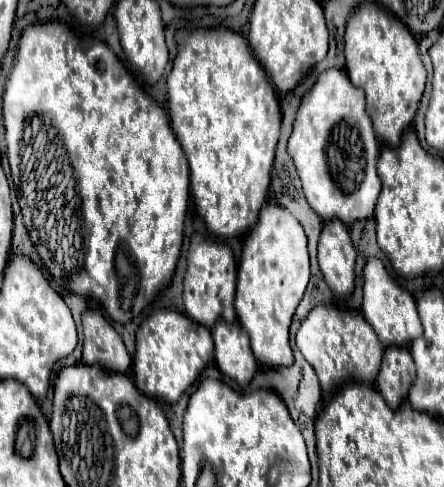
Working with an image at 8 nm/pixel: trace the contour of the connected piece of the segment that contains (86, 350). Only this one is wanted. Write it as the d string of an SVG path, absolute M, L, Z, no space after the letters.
M99 309L83 313L83 363L101 365L107 373L125 373L131 357L119 337Z

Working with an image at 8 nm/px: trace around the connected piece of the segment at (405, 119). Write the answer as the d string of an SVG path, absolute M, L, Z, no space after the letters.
M365 3L353 11L345 29L345 73L355 87L361 87L367 97L367 111L373 119L377 137L389 145L399 147L403 131L407 131L417 113L425 91L425 67L419 57L417 43L409 29L393 19L377 3Z

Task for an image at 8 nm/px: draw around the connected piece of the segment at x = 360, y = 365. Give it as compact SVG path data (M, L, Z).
M321 305L311 309L297 331L297 347L313 365L323 391L331 391L341 379L347 377L357 383L373 385L383 357L383 345L377 335L373 335L373 329L369 323L365 323L363 315L355 315L335 305Z

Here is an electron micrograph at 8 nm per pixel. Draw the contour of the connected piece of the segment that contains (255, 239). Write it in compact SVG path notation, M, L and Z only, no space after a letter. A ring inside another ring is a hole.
M267 203L243 245L235 291L237 321L249 333L251 351L261 365L287 367L293 363L289 325L299 301L303 299L309 275L307 239L301 223L297 223L297 219L293 219L283 207Z

